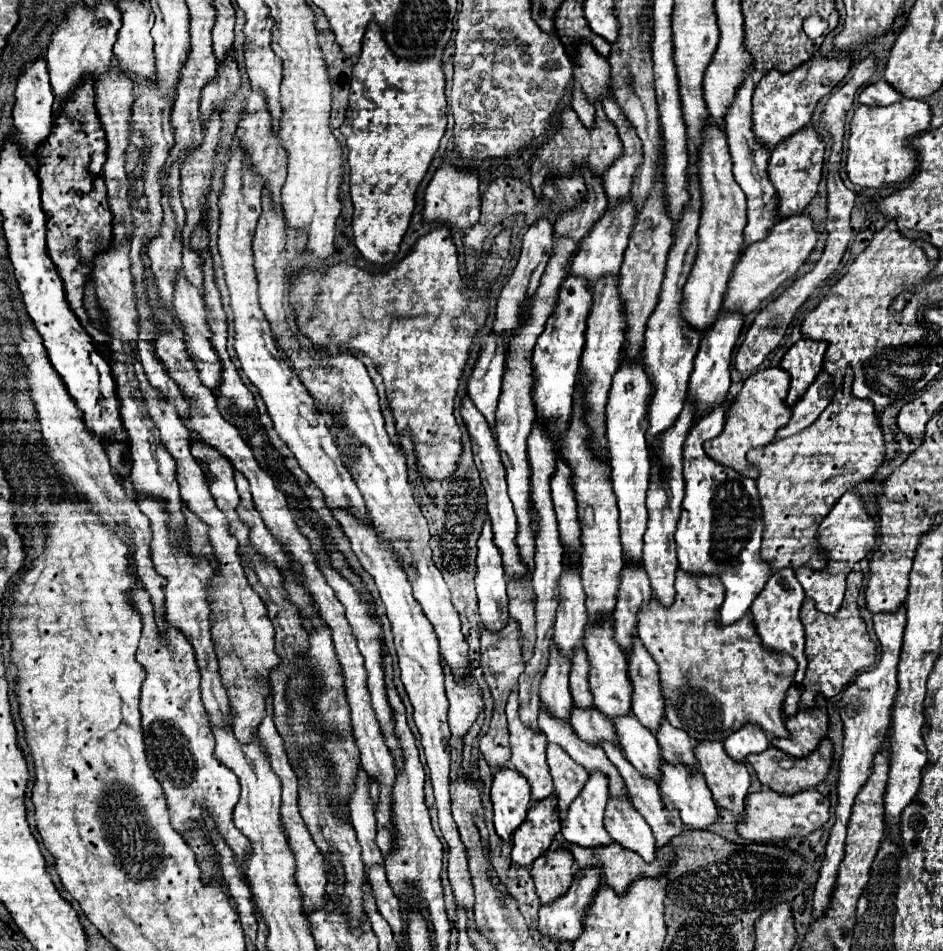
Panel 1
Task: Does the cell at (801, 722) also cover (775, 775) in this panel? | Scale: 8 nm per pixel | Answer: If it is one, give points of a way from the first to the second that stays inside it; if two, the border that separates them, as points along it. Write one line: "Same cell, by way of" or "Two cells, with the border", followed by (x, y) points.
Two cells, with the border (770, 745), (775, 746), (775, 748), (778, 748), (783, 752), (786, 752), (790, 757)

